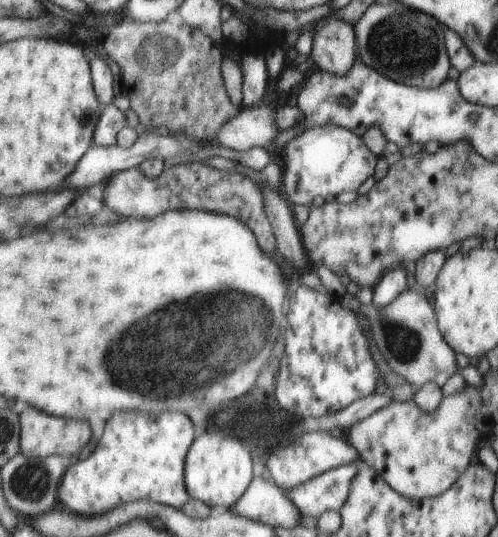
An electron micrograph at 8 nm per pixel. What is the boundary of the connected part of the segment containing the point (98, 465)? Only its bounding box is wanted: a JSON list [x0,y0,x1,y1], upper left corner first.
[57,411,195,516]

